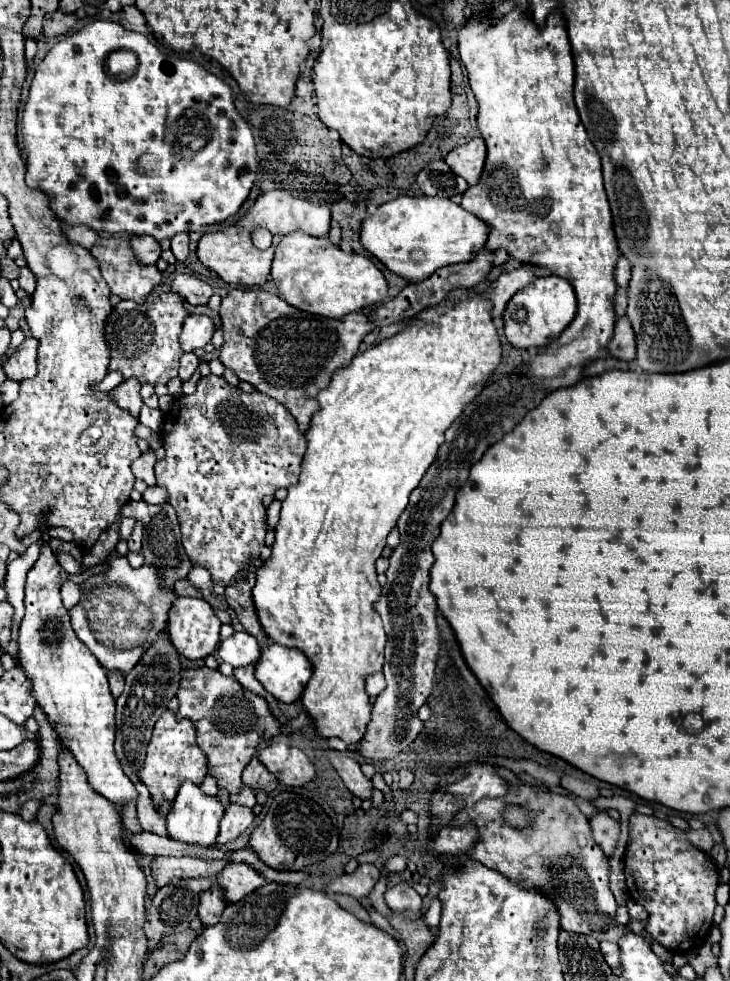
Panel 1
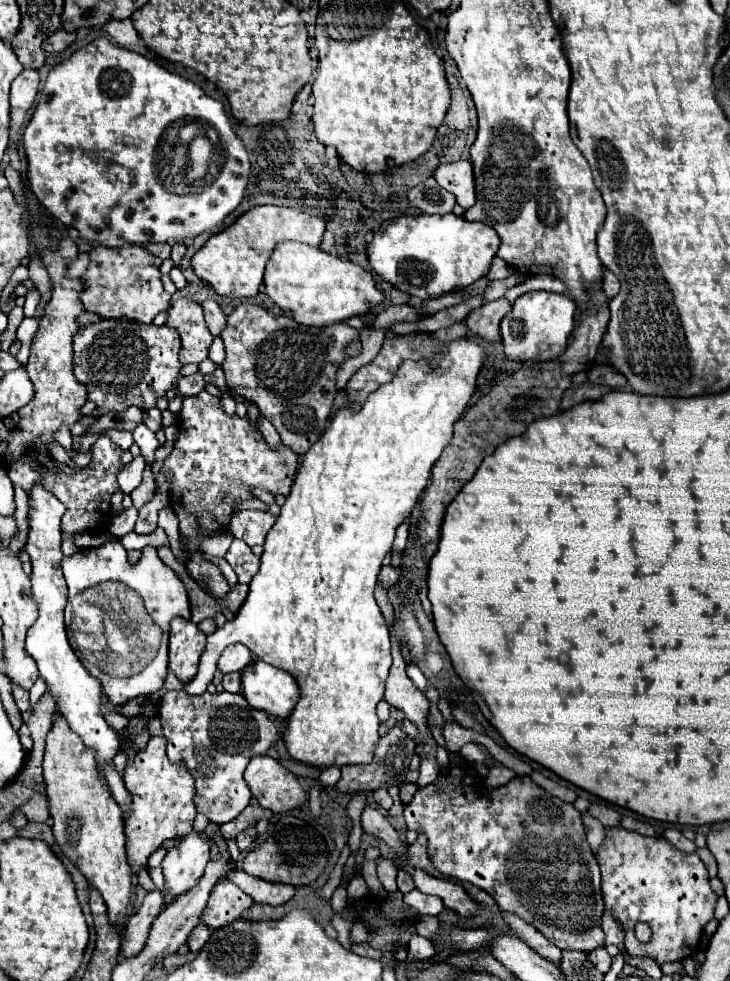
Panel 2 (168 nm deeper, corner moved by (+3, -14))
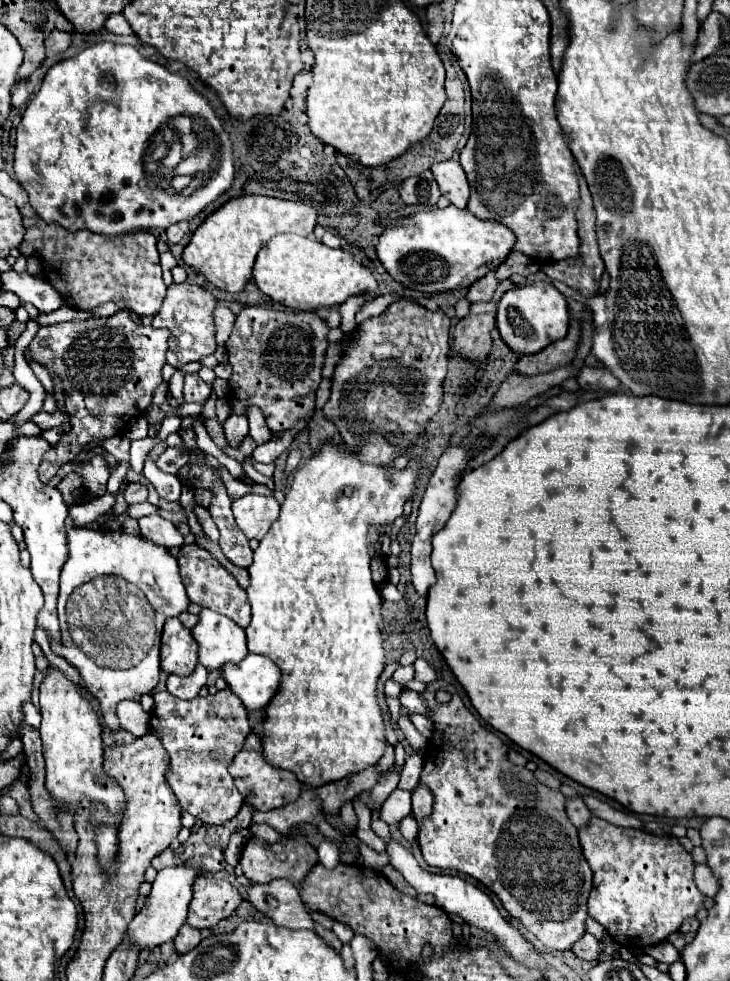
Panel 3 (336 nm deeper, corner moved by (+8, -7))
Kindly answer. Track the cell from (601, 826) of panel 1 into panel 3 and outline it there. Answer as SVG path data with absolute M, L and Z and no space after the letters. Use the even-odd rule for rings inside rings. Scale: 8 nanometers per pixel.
M579 796L567 800L567 816L577 828L583 828L583 824L589 824L589 820L591 820L591 812Z

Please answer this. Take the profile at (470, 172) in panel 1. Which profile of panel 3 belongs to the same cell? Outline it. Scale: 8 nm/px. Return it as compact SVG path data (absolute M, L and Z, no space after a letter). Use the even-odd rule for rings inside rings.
M457 158L439 162L431 166L431 172L441 188L441 194L457 208L465 208L469 200L469 184L467 176Z

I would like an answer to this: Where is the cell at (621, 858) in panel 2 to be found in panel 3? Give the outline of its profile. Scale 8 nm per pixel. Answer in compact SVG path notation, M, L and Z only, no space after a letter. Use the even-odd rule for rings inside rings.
M591 818L585 828L579 830L579 842L583 854L593 870L593 892L589 894L589 916L597 920L615 942L627 950L643 950L649 944L659 944L679 930L683 920L695 918L703 908L705 896L699 892L693 880L695 862L691 854L673 836L651 836L643 830L621 828L601 818Z

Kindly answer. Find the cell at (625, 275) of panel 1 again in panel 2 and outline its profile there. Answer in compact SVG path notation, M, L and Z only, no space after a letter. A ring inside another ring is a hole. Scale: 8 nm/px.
M604 271L604 281L602 281L602 287L606 287L606 297L612 299L618 295L618 289L620 289L620 281L616 279L616 275L612 271Z

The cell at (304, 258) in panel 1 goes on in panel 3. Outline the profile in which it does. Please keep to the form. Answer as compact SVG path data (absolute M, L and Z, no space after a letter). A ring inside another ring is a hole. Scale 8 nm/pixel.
M297 234L273 236L257 254L253 278L261 292L265 292L273 302L285 304L291 310L319 310L341 306L351 296L377 290L377 280L369 268L359 264L349 252L333 250L323 242Z

